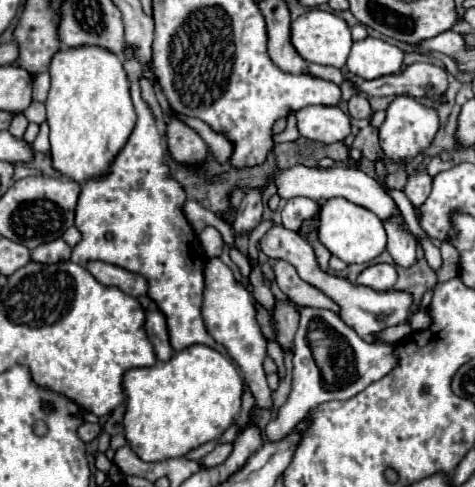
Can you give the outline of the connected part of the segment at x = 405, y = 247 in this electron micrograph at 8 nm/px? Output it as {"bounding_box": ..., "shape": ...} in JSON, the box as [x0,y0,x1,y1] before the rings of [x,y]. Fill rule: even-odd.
{"bounding_box":[384,214,416,266],"shape":[[[400,214],[390,216],[388,220],[384,220],[384,230],[388,236],[388,246],[386,250],[392,254],[394,262],[400,266],[412,266],[416,262],[416,238],[412,236],[412,232],[408,232],[404,228],[404,220]]]}

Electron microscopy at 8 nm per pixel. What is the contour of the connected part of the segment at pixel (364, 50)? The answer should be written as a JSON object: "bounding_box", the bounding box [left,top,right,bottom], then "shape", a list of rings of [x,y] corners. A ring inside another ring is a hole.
{"bounding_box":[346,38,404,80],"shape":[[[364,38],[352,44],[346,68],[366,80],[374,80],[386,74],[396,74],[402,66],[404,50],[396,44],[378,38]]]}

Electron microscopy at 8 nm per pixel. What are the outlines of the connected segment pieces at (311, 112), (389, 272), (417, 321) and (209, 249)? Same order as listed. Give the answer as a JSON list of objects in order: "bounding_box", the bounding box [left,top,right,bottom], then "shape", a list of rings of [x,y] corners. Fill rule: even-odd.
[{"bounding_box":[296,106,350,142],"shape":[[[306,106],[296,118],[300,134],[316,142],[340,142],[350,134],[350,118],[338,106]]]},{"bounding_box":[356,262,396,290],"shape":[[[386,262],[372,264],[360,272],[356,284],[370,286],[374,290],[390,290],[396,284],[396,268],[394,264],[386,264]]]},{"bounding_box":[410,308,432,332],"shape":[[[420,308],[420,310],[414,312],[412,318],[410,318],[410,328],[412,328],[412,332],[428,330],[430,324],[432,324],[432,316],[430,316],[430,310],[428,310],[428,308]]]},{"bounding_box":[198,226,224,258],"shape":[[[206,226],[198,234],[198,240],[200,240],[200,244],[202,244],[202,248],[204,248],[204,252],[206,252],[208,258],[216,258],[224,250],[224,240],[222,240],[220,232],[216,228],[212,228],[212,226]]]}]

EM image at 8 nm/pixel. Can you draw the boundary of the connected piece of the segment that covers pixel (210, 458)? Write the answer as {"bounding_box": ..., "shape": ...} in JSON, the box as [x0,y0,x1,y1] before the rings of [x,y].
{"bounding_box":[200,444,232,468],"shape":[[[220,444],[220,446],[216,446],[210,454],[206,454],[206,456],[200,460],[200,466],[202,466],[202,468],[212,468],[212,466],[222,464],[222,462],[228,458],[230,450],[232,450],[232,444]]]}

